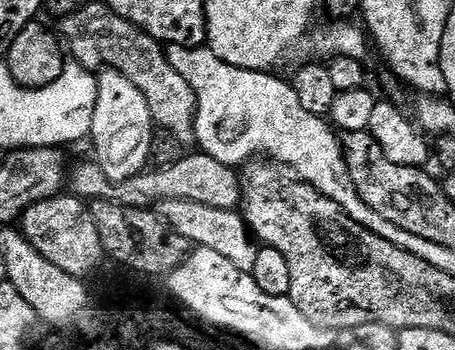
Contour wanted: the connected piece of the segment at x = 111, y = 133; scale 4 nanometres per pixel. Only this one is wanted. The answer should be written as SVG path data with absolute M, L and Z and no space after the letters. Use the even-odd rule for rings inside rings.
M111 70L99 73L98 102L94 106L94 122L90 144L96 147L95 163L114 184L120 184L126 178L134 178L145 171L150 164L150 142L154 125L150 106L146 106L146 98L142 98L142 90L130 82L122 74Z

